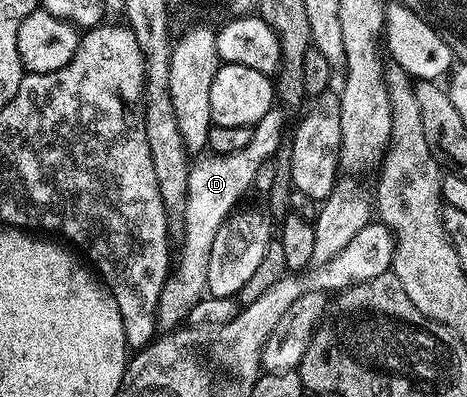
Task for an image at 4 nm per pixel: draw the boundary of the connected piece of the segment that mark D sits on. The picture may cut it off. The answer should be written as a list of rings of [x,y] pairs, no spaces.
[[[274,108],[253,127],[251,140],[239,152],[230,154],[213,154],[202,162],[192,163],[187,180],[187,204],[183,221],[185,221],[185,240],[181,246],[181,260],[176,261],[175,276],[165,280],[165,287],[159,296],[157,321],[162,331],[168,332],[180,327],[188,319],[191,308],[206,293],[207,260],[211,256],[211,243],[215,241],[215,232],[234,213],[237,201],[253,190],[255,172],[259,164],[270,161],[273,153],[281,146],[281,137],[285,134],[285,114],[281,108]]]

